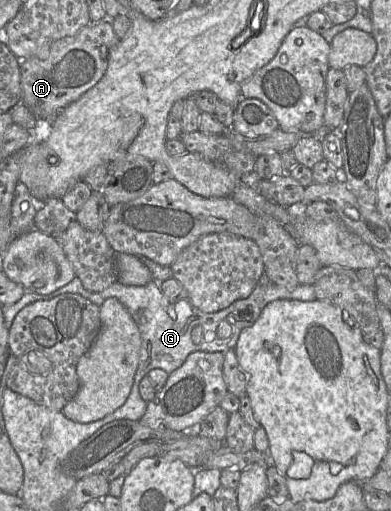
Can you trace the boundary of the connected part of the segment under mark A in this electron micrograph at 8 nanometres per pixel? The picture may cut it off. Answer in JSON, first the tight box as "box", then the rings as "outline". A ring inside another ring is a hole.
{"box":[19,22,119,120],"outline":[[[91,22],[77,34],[55,41],[46,59],[21,59],[19,69],[22,103],[37,119],[54,120],[61,110],[80,98],[103,77],[108,67],[110,51],[119,41],[113,23]]]}

